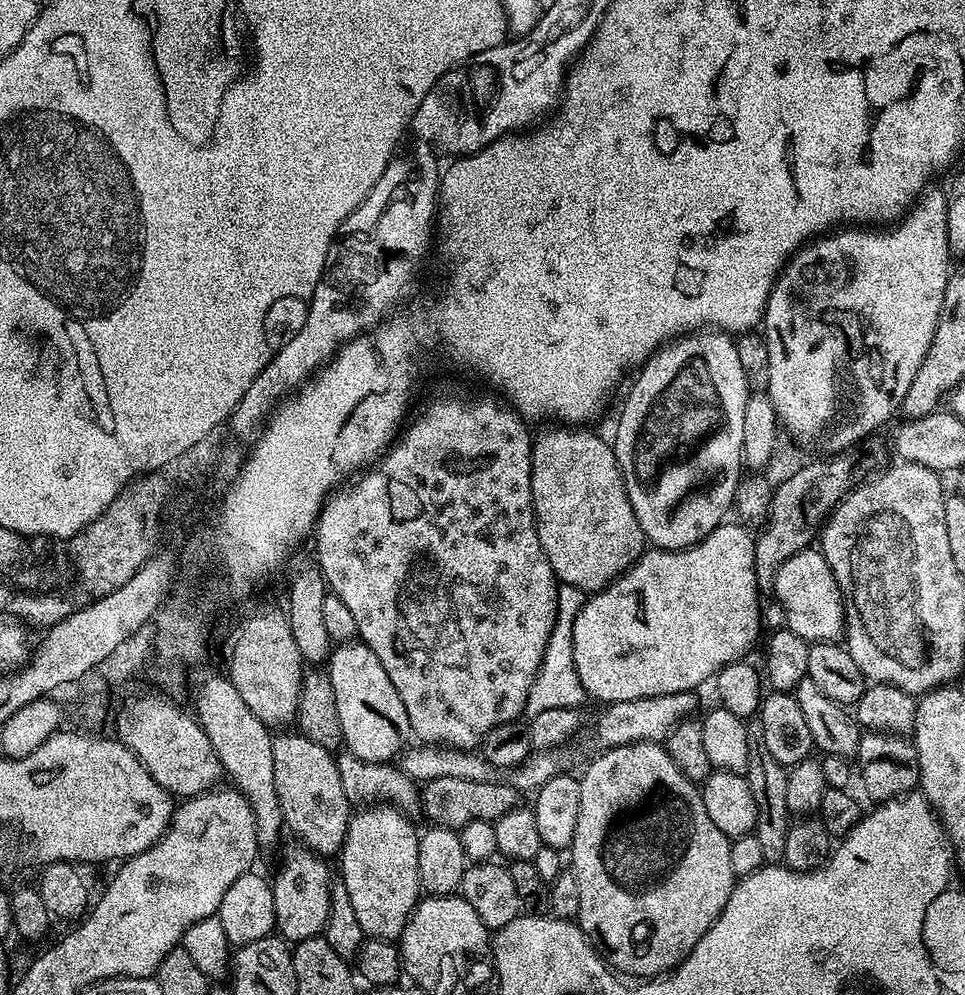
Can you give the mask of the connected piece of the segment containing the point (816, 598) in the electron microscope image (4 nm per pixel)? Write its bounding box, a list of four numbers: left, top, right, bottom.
[774,547,845,642]

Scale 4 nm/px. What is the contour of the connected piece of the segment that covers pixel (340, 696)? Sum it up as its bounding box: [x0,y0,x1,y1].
[326,642,414,763]

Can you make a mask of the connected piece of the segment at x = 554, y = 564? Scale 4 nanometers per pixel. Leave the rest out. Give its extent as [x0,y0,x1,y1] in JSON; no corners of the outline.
[532,426,646,594]

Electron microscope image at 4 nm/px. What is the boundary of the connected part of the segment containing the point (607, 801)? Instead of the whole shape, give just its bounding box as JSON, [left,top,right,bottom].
[570,740,738,978]

